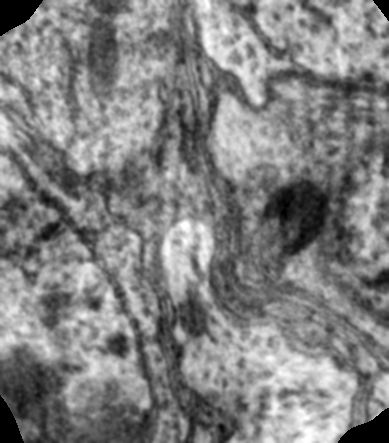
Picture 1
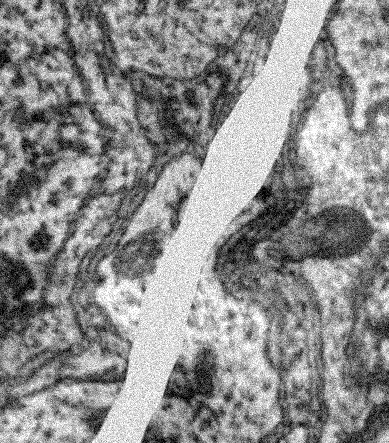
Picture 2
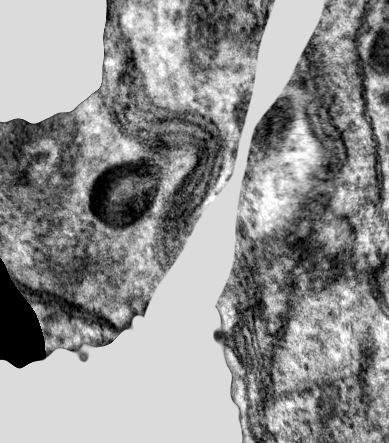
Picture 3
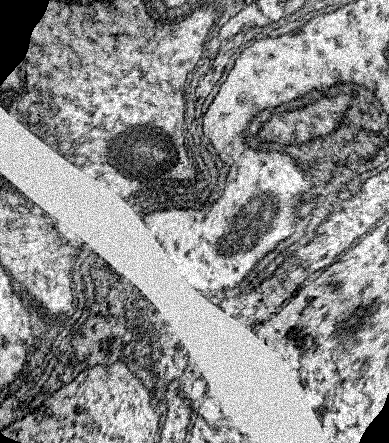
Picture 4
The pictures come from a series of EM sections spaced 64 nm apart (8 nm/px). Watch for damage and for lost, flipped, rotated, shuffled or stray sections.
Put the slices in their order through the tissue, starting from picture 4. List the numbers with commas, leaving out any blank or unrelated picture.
4, 3, 2, 1

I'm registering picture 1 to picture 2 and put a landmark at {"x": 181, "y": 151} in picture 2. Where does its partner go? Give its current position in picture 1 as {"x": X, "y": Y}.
{"x": 171, "y": 213}

